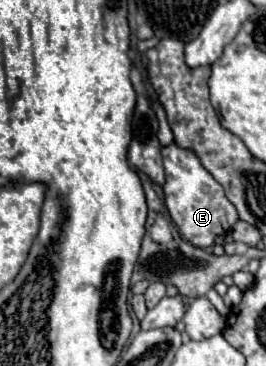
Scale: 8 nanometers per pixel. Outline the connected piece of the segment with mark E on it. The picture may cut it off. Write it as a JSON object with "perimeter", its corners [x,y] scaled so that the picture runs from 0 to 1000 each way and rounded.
{"perimeter":[[[658,391],[613,402],[613,456],[620,560],[673,637],[733,675],[793,675],[808,664],[808,648],[838,642],[898,598],[883,566],[868,566],[868,549],[838,533],[838,511],[823,511],[823,500],[808,500],[808,489],[793,489],[793,478],[763,467],[763,451],[748,445],[748,434],[733,434],[733,423],[718,423],[718,413],[673,407],[658,402]]]}

